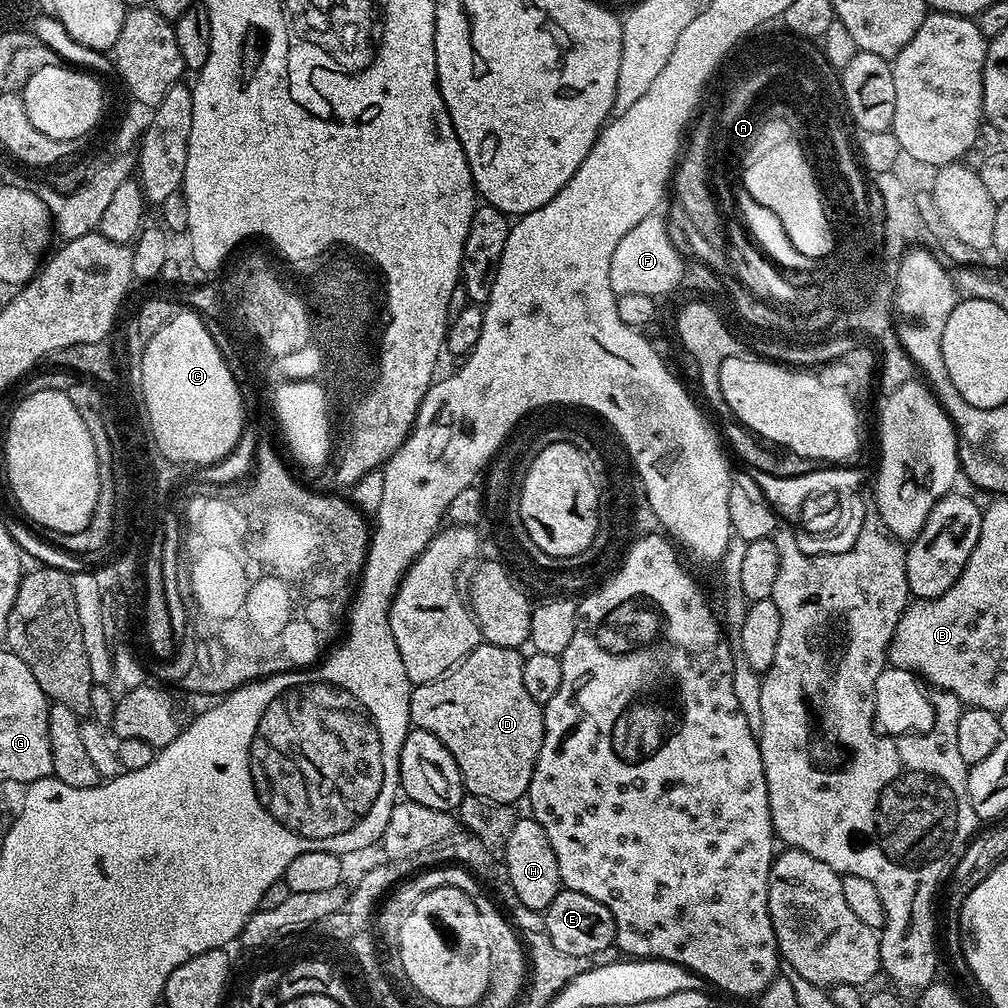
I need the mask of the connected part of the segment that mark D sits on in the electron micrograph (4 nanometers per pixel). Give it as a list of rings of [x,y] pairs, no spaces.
[[[482,642],[452,671],[439,676],[434,682],[417,684],[412,689],[408,715],[411,727],[434,734],[434,738],[438,738],[438,742],[450,750],[467,795],[494,798],[494,802],[511,805],[527,797],[544,741],[544,709],[534,702],[534,698],[530,698],[526,690],[522,679],[523,665],[521,649]]]

